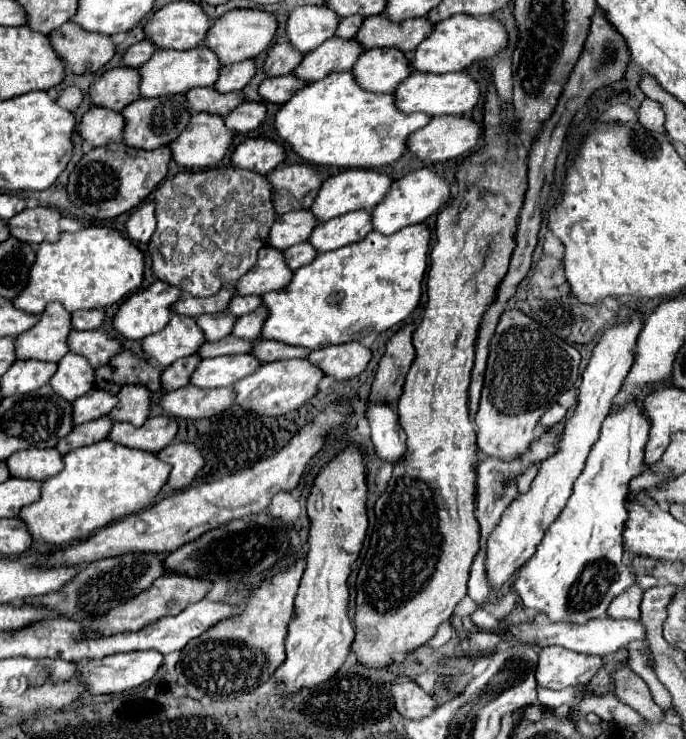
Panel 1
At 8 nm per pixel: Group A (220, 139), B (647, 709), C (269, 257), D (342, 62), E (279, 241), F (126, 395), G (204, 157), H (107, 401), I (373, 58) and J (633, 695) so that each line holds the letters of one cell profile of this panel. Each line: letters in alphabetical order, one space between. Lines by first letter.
A G
B J
C
D
E
F
H
I

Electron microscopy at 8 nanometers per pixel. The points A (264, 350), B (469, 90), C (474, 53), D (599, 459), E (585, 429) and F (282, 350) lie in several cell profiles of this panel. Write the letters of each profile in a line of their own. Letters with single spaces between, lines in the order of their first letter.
A F
B
C
D
E

